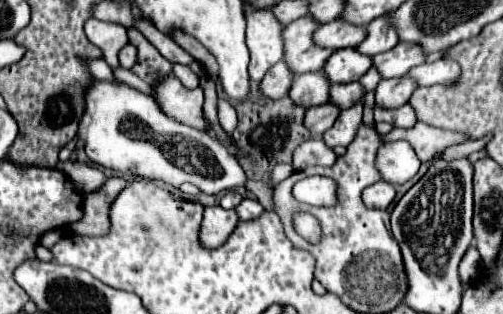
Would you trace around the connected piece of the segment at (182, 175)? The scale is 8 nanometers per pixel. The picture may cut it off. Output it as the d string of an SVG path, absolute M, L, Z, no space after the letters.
M94 81L86 95L86 113L82 117L78 137L86 141L86 155L90 157L90 161L102 167L142 175L146 179L160 179L172 187L180 187L184 181L188 181L208 195L216 195L220 191L244 185L258 197L258 201L266 207L266 211L274 211L272 201L272 189L276 185L274 177L278 177L278 183L284 181L294 171L292 165L280 163L274 169L270 183L248 181L230 149L232 145L230 139L226 139L226 131L222 131L222 127L218 125L216 101L218 101L216 83L210 81L208 101L204 103L204 117L210 123L210 131L200 131L168 117L152 97L128 85Z

